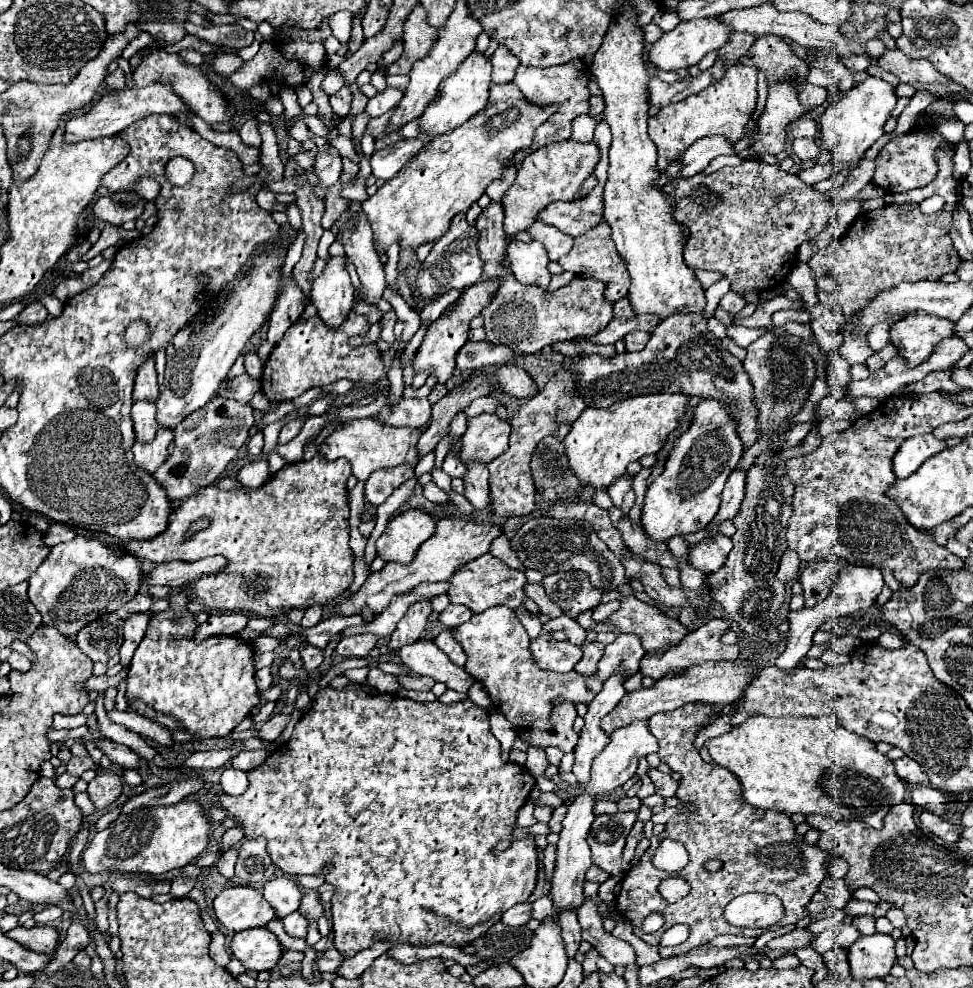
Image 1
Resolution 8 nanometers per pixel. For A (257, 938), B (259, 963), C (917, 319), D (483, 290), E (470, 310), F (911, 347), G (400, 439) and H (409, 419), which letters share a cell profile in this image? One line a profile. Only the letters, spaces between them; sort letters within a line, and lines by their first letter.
A B
C F
D E
G
H

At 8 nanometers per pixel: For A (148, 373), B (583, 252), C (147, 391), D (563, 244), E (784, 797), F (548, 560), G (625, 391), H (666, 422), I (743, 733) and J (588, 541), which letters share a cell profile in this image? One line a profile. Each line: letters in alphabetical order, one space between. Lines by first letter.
A C
B
D
E I
F J
G
H

